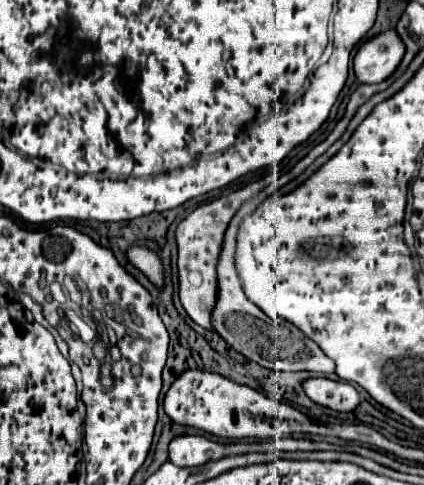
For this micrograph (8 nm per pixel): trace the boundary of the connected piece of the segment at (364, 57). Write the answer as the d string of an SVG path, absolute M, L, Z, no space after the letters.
M383 31L359 47L353 59L355 75L361 83L381 83L399 67L403 55L401 37L395 31Z

